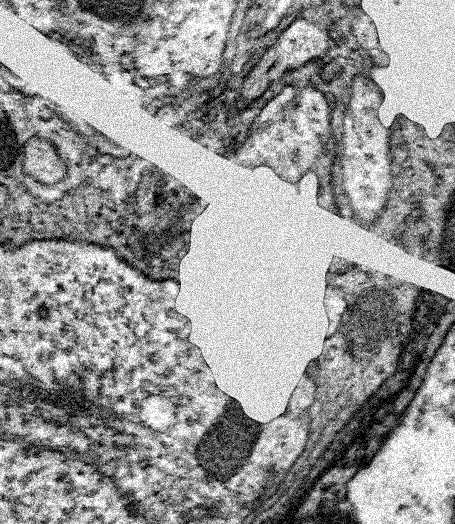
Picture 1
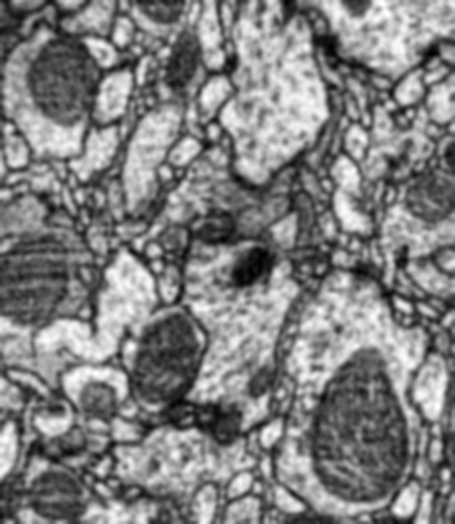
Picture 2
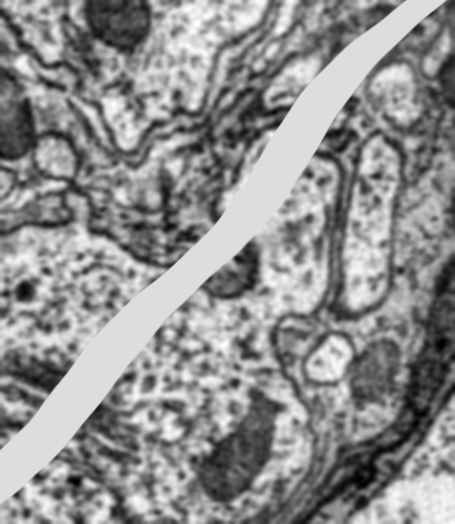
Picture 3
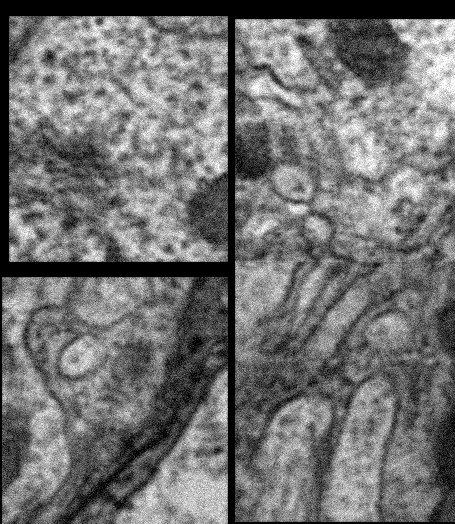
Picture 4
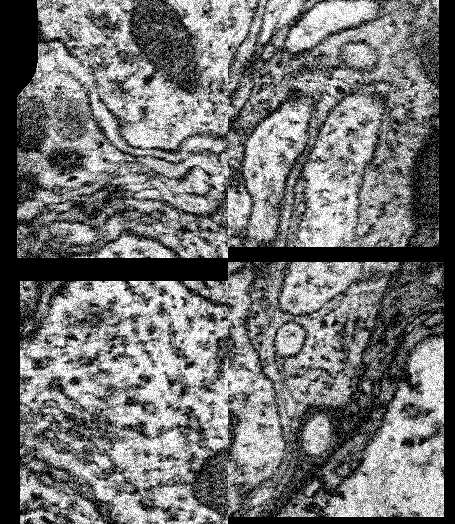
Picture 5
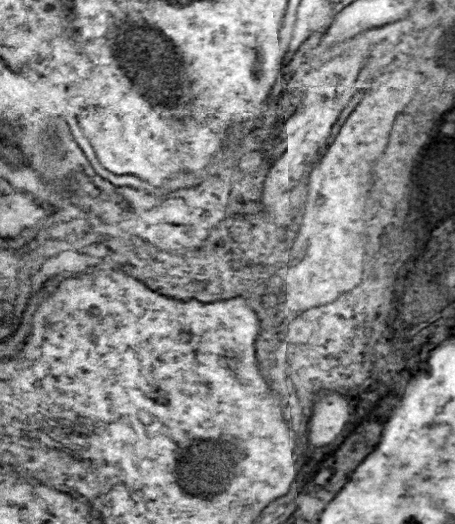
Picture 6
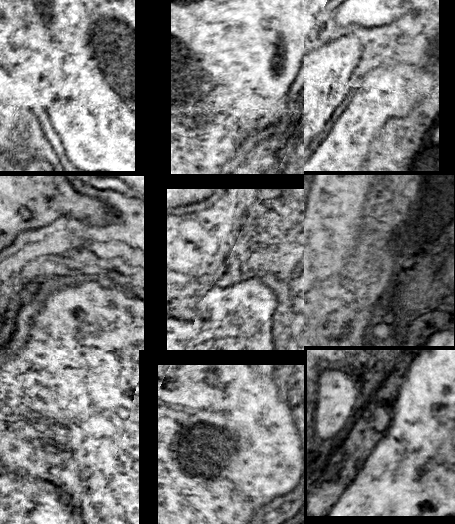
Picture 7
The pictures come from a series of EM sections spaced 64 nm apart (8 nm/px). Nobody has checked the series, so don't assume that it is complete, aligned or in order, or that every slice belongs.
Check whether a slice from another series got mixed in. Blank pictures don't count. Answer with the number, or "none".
2

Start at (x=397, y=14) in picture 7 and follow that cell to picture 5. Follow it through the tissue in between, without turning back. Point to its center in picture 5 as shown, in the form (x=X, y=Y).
(x=340, y=14)

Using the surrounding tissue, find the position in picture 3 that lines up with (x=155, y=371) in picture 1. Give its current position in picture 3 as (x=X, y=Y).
(x=178, y=380)

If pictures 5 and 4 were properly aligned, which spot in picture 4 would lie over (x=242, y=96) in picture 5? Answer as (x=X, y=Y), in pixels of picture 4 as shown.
(x=271, y=373)

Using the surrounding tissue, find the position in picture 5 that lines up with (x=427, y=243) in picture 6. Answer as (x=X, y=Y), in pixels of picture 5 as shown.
(x=413, y=239)

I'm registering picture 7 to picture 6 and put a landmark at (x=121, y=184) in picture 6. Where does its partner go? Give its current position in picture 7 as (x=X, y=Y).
(x=105, y=187)

